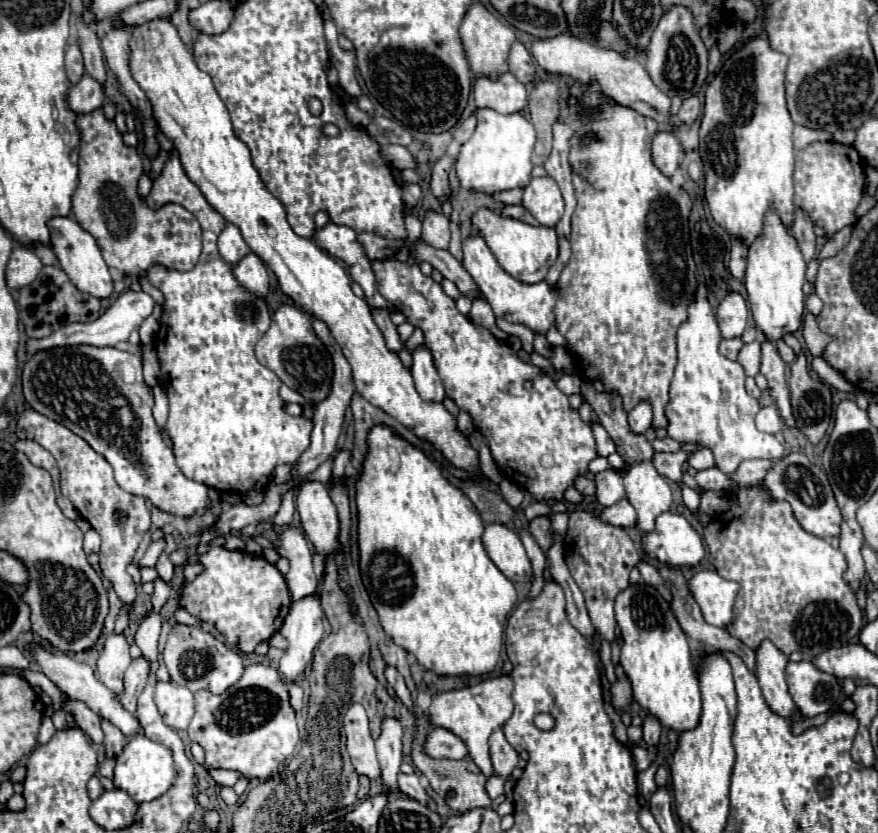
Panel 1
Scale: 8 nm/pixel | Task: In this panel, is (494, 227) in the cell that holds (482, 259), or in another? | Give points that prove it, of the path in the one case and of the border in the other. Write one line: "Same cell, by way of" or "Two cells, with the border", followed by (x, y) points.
Two cells, with the border (476, 234), (482, 236), (486, 245), (488, 245), (494, 257), (496, 257), (500, 267), (506, 273), (512, 275), (514, 279), (529, 284), (545, 280)

